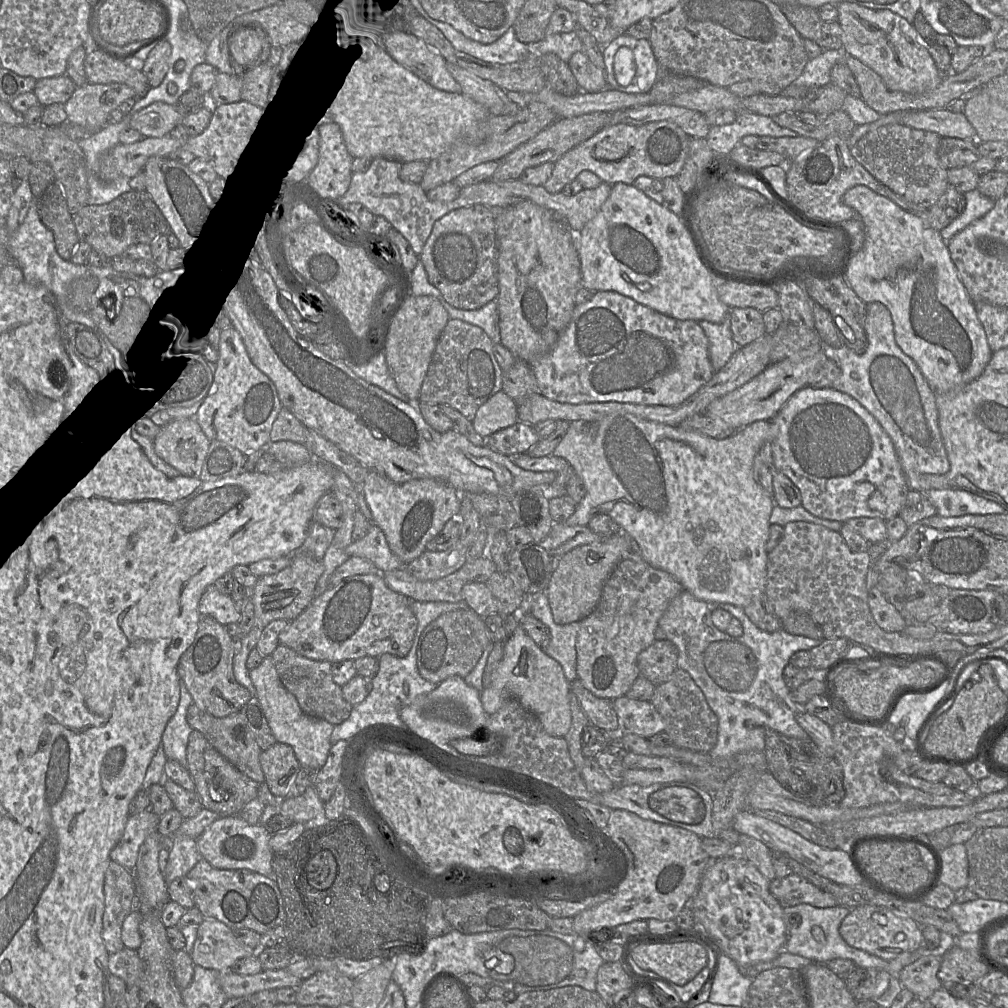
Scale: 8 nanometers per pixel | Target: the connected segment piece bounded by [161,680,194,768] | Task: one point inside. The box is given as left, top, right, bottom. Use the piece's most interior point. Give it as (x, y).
(175, 738)

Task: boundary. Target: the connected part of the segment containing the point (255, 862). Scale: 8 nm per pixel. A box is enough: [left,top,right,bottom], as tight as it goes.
[197,815,275,876]

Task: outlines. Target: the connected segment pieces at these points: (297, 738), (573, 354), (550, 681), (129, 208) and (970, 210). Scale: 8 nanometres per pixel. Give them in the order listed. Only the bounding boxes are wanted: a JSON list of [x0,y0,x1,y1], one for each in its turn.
[[249,656,334,769],[529,291,715,405],[480,624,572,737],[72,189,178,259],[939,189,995,242]]

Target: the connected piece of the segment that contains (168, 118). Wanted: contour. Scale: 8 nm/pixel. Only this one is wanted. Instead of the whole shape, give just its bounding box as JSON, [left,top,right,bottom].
[130,102,183,137]

